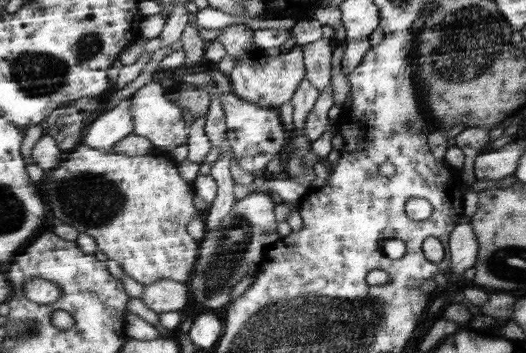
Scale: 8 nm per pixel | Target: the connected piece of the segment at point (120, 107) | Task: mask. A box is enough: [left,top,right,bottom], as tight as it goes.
[82,98,134,152]

